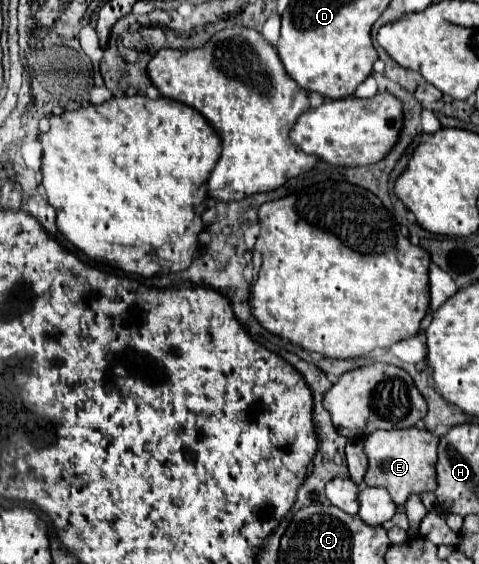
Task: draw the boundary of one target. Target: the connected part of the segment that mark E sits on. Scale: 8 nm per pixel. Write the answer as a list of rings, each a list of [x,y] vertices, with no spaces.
[[[401,429],[401,431],[373,431],[371,437],[365,437],[365,455],[369,459],[369,469],[365,473],[365,485],[369,487],[383,487],[389,491],[391,499],[401,505],[407,501],[409,495],[421,493],[421,491],[435,491],[437,479],[435,479],[435,461],[437,461],[437,445],[439,439],[427,431],[427,429]]]

